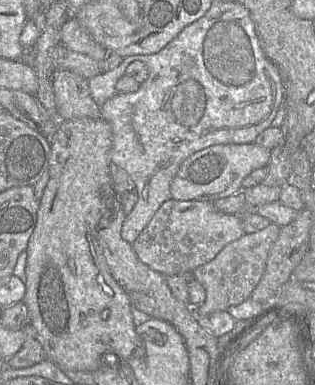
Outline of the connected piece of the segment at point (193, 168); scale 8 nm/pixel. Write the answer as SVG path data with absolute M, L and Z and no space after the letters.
M254 143L218 144L197 151L180 166L170 184L172 199L179 201L197 200L214 202L229 197L241 190L242 180L252 171L266 167L271 150Z

